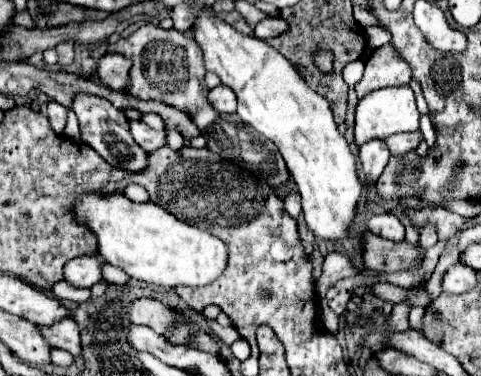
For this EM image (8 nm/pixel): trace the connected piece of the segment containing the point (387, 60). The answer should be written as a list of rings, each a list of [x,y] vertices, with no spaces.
[[[387,44],[377,48],[365,60],[365,74],[361,82],[355,86],[355,92],[357,98],[361,100],[361,96],[367,96],[373,90],[409,80],[411,80],[411,68],[405,64],[405,60],[399,58],[399,52],[391,44]]]

